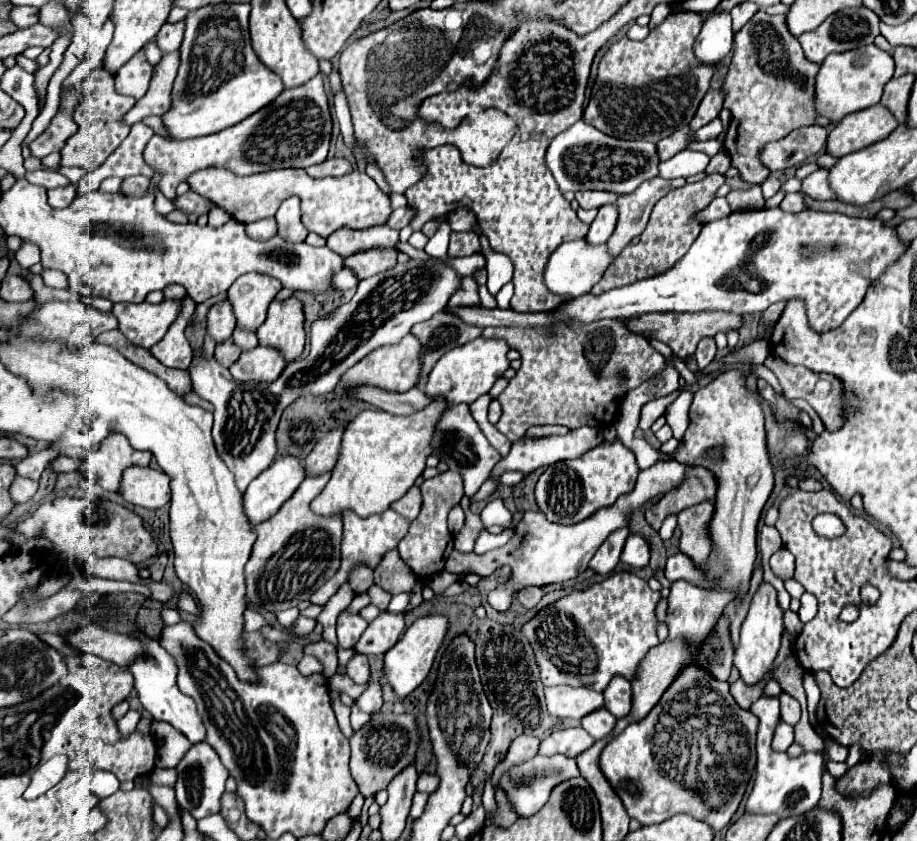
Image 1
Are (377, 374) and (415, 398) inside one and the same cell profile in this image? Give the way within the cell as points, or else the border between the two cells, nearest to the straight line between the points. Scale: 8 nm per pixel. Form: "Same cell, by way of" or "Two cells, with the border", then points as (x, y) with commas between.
Two cells, with the border (349, 397), (349, 391), (356, 389), (356, 386), (377, 386), (378, 388), (392, 392), (405, 392), (409, 391), (409, 389), (418, 386)

